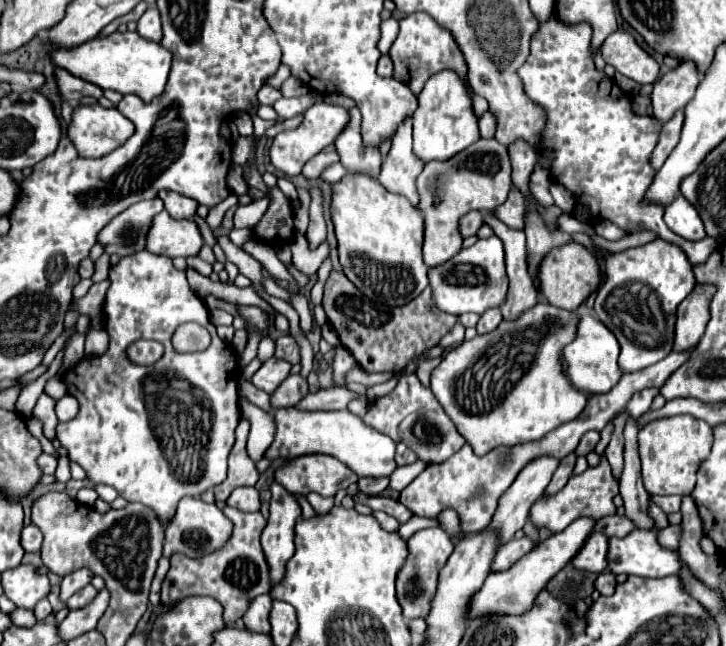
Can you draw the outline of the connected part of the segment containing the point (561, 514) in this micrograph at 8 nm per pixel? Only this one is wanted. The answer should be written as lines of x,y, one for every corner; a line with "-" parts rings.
603,457
603,461
597,467
589,467
581,475
573,475
557,495
537,499
535,505
531,507
531,523
535,527
547,527
549,531
557,533
557,531
563,531
569,523
573,523
579,517
601,519
607,515
615,515
613,497
617,493
619,493
619,483
613,477
607,459

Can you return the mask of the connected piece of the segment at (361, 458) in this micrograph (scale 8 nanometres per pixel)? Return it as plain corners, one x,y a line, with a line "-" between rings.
295,407
289,409
275,409
275,423
277,433
275,441
271,443
271,451
266,451
264,458
273,460
277,457
293,459
299,455
311,453
325,453
337,457
341,463
347,463
351,471
359,477
389,477
395,469
395,443
367,427
357,415
343,411
297,411

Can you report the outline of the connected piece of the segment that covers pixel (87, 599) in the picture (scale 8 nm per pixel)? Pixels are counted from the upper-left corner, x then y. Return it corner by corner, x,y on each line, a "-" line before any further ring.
87,585
87,587
83,587
81,591
77,591
77,593
67,601
67,607
69,607
69,609
83,609
83,607
87,607
89,603
93,603
95,595
97,595
97,589
95,589
93,585

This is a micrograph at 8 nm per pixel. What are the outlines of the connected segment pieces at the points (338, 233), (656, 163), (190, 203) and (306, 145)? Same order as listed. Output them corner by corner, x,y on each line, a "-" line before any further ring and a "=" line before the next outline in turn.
347,173
331,187
331,221
343,273
369,299
399,307
413,301
429,285
427,265
421,259
421,213
401,195
391,195
371,175
=
677,111
673,115
673,119
667,125
663,125
661,135
659,135
659,143
657,143
657,147
653,149
653,155
651,155
651,167
655,171
659,171
663,167
665,159
669,157
669,153
679,143
679,135
681,135
681,129
683,129
683,119
685,119
683,111
=
161,191
159,193
161,201
165,203
165,211
173,217
173,219
187,219
187,217
195,217
197,211
197,203
191,197
183,197
175,191
=
315,103
311,109
307,109
305,119
303,119
303,123
299,127
285,129
279,135
275,135
275,139
271,143
271,149
269,149
269,157
271,157
273,167
279,173
287,175
287,177
299,175
301,167
313,155
317,155
323,147
327,147
327,145
331,145
335,141
335,137
343,131
343,127
347,125
347,121
349,121
347,109
337,107
337,105
329,105
329,103

